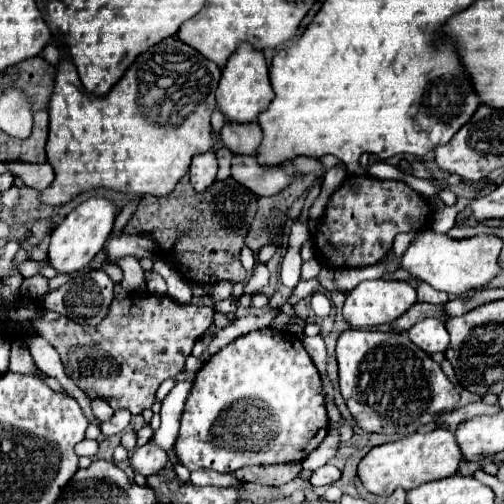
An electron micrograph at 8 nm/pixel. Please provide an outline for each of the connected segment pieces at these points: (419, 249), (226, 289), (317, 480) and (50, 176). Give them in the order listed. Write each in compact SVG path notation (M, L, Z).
M431 229L421 231L401 257L401 269L407 269L415 279L421 279L429 283L431 287L453 293L453 295L463 295L469 289L481 289L485 287L491 279L495 279L501 271L499 267L499 251L501 251L503 239L495 233L483 233L471 239L451 239L447 235L435 233Z
M215 283L215 285L211 287L209 295L211 295L213 301L217 303L217 301L221 301L221 299L229 299L229 297L231 297L231 289L233 289L231 283Z
M326 464L323 467L315 470L310 478L310 483L314 487L331 485L341 478L341 471L332 464Z
M11 161L7 163L7 171L13 177L19 177L27 187L33 187L37 191L47 189L55 178L55 173L49 163L23 163L23 161Z

